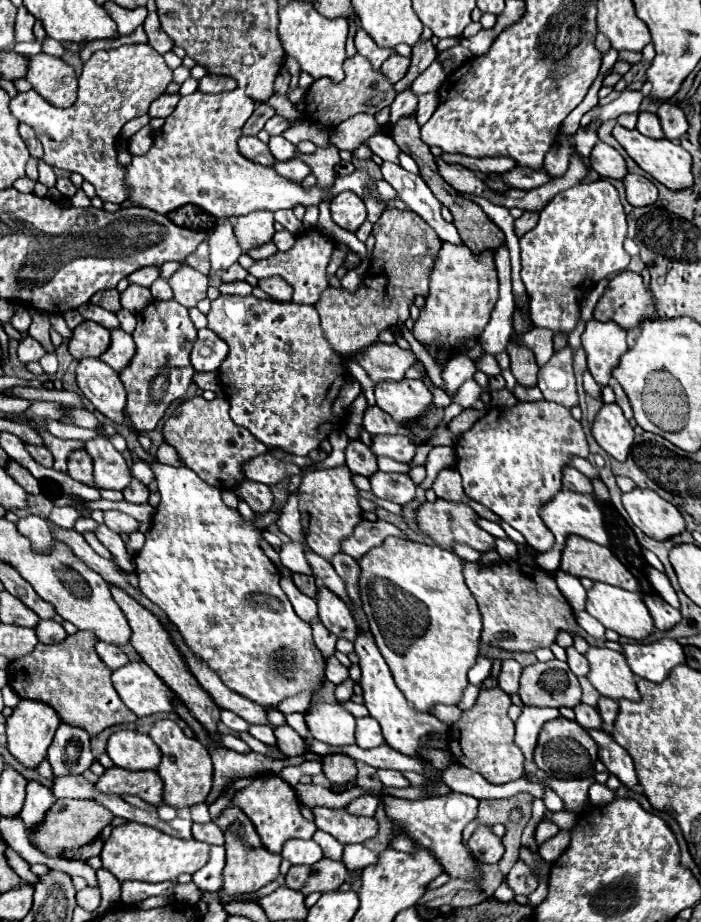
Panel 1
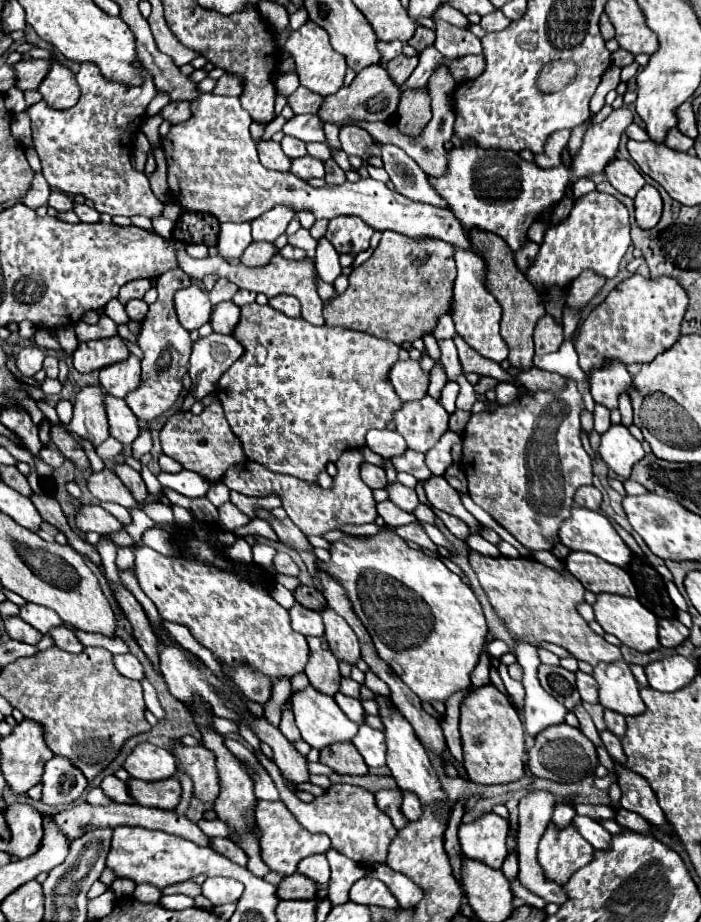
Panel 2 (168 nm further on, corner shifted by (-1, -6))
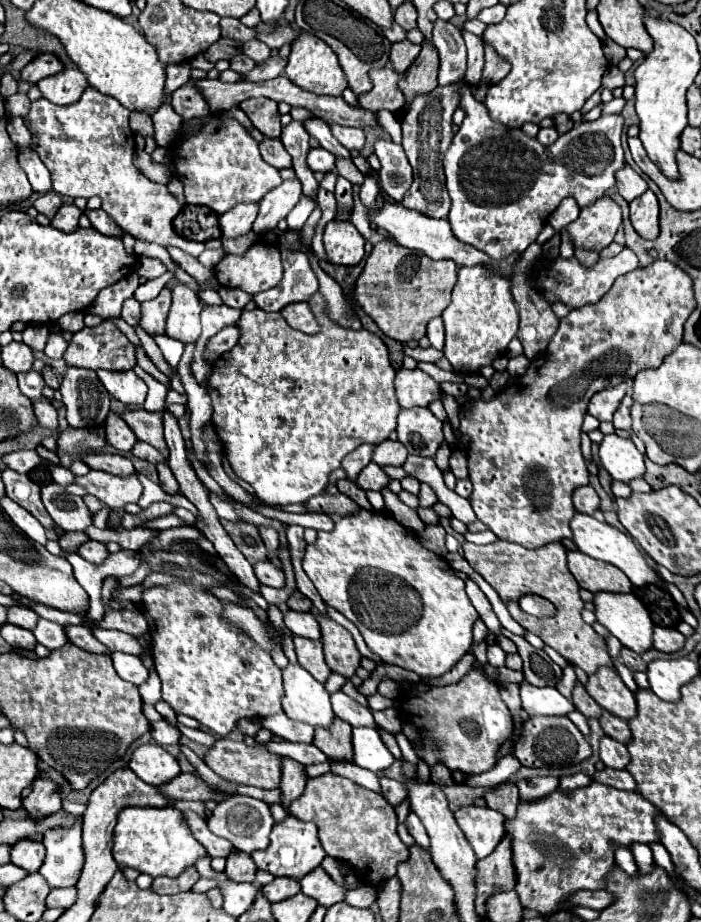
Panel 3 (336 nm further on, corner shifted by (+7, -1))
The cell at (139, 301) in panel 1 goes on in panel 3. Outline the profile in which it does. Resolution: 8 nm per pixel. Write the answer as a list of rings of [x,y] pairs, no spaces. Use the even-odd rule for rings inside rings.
[[[129,298],[123,302],[123,312],[121,318],[129,324],[129,326],[139,326],[141,320],[141,304],[135,298]]]

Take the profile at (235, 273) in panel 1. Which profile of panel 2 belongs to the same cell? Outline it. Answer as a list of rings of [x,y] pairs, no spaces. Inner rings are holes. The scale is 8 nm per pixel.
[[[217,279],[217,283],[215,283],[215,287],[209,291],[209,299],[211,299],[211,303],[213,305],[217,305],[217,303],[221,303],[221,301],[229,301],[229,299],[233,299],[233,295],[237,293],[237,285],[235,283],[229,283],[227,279]]]

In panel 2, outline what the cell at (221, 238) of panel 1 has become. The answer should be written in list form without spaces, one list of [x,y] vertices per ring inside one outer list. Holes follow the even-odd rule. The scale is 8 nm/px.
[[[223,223],[217,249],[223,259],[239,259],[251,241],[249,223]]]

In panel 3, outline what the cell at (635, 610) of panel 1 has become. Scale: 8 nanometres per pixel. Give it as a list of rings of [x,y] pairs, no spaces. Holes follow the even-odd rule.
[[[595,594],[595,616],[625,648],[643,654],[653,644],[653,622],[641,600],[633,594]]]

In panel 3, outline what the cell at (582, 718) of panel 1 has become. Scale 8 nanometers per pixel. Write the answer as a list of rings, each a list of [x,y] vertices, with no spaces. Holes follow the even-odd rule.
[[[601,738],[601,760],[607,768],[623,770],[629,764],[631,756],[625,744],[613,742],[613,738]]]

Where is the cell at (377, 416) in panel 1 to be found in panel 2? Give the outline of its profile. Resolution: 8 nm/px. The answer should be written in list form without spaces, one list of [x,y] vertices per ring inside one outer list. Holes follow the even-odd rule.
[[[371,429],[367,433],[367,447],[387,459],[391,459],[393,455],[401,455],[407,449],[405,439],[391,429]]]

